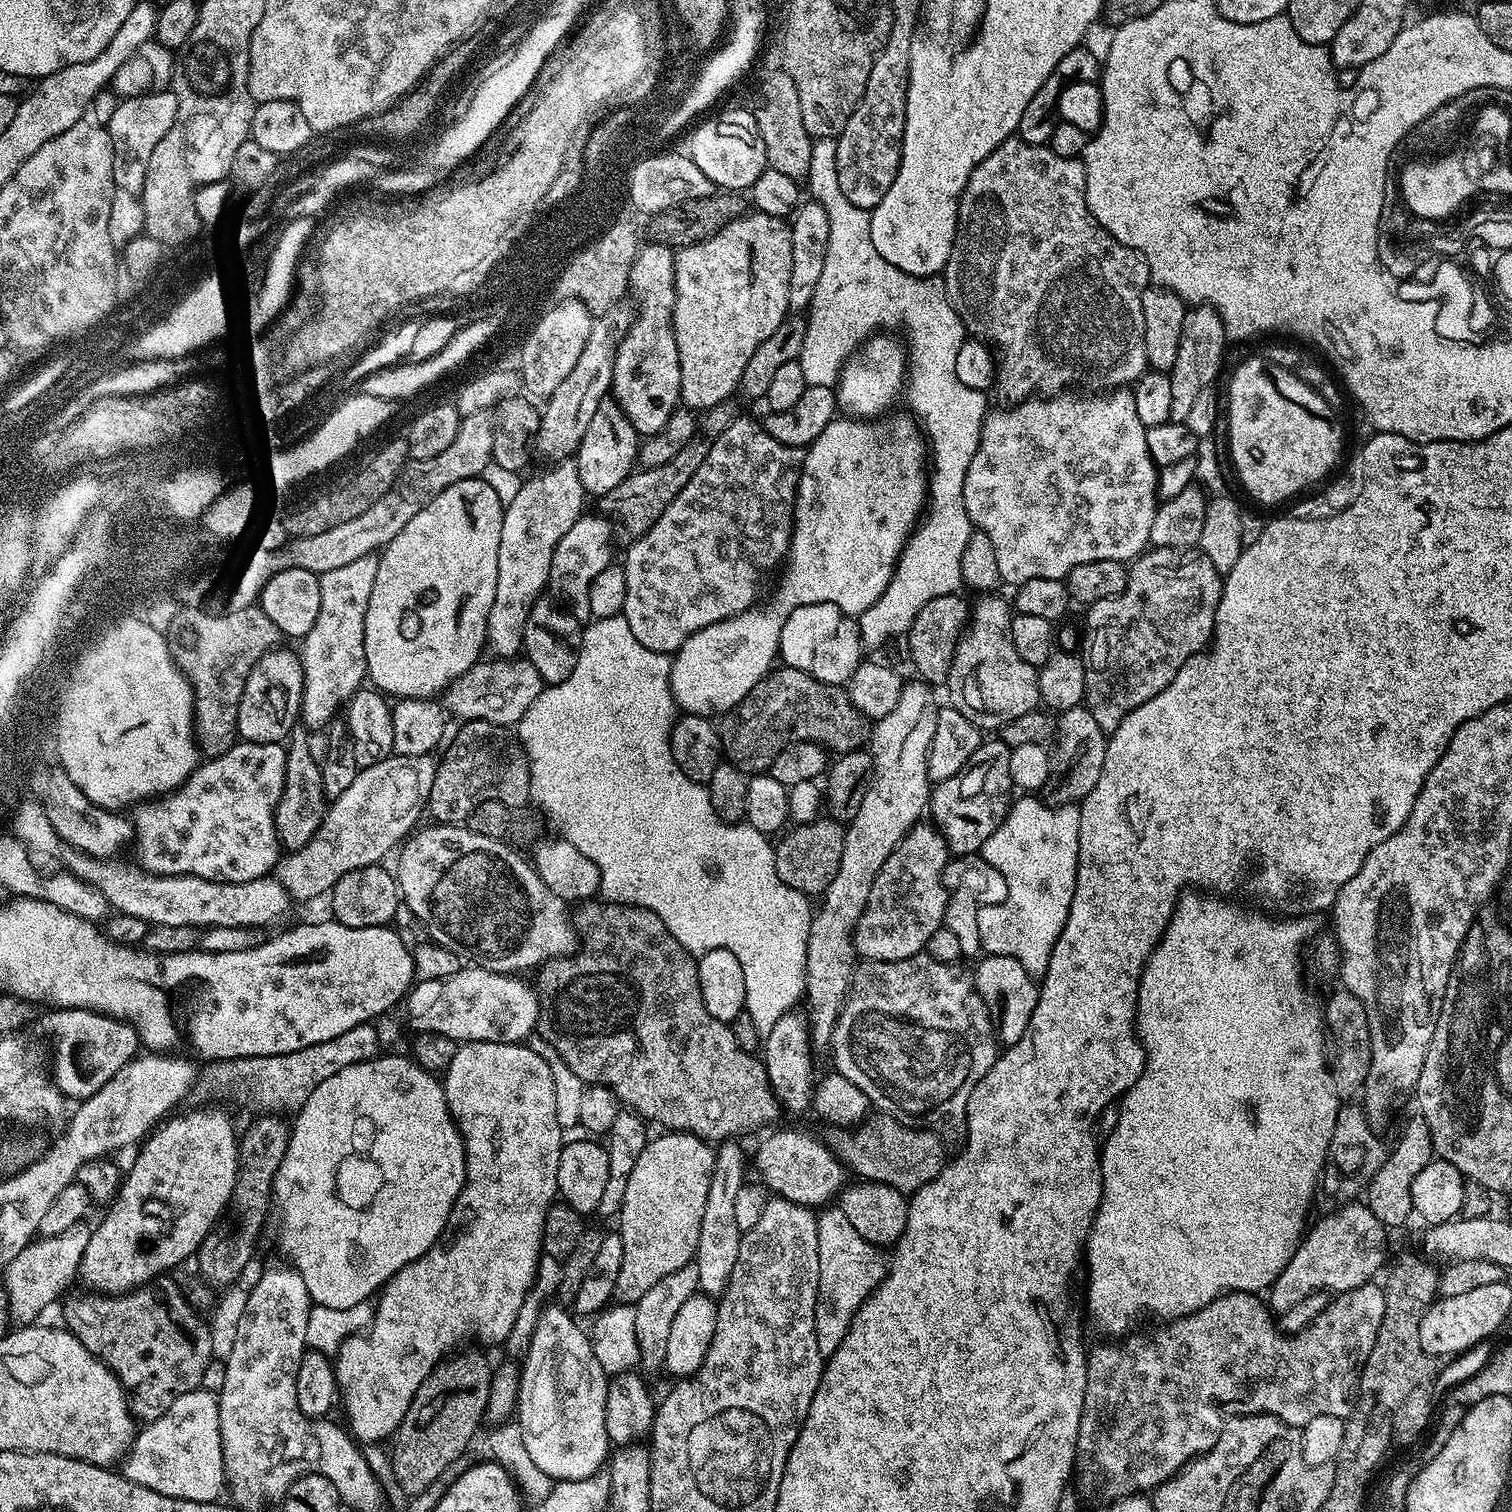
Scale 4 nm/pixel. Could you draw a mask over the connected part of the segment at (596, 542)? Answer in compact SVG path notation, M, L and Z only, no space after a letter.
M591 514L580 516L578 522L574 522L574 526L570 526L566 534L562 534L562 542L558 542L554 558L550 562L548 588L554 595L564 599L563 607L580 622L587 621L590 617L590 582L594 582L594 578L598 578L598 574L602 574L602 570L606 570L606 566L614 560L608 549L612 544L613 525L605 520Z

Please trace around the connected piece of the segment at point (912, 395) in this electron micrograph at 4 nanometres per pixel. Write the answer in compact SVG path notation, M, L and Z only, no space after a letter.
M816 140L812 146L812 157L810 158L810 170L806 177L806 188L812 191L811 199L824 207L826 210L826 218L830 222L830 238L826 242L826 263L822 266L822 278L818 278L818 286L812 295L812 303L810 305L811 316L807 317L808 330L806 338L802 342L802 350L800 351L800 365L802 366L802 374L806 374L806 382L814 386L832 386L837 383L841 368L847 364L853 352L857 351L863 345L869 336L873 335L877 330L892 330L888 328L904 328L904 332L908 335L906 339L906 400L912 403L911 411L915 413L921 421L922 428L926 433L927 443L930 445L930 479L928 481L928 498L926 501L926 511L923 513L922 519L919 521L918 527L908 537L908 543L904 545L904 550L900 554L900 560L896 563L896 572L892 576L892 581L888 584L886 590L882 594L882 598L874 604L870 610L866 610L858 617L858 627L860 629L860 642L865 649L880 648L887 642L891 636L903 637L907 633L908 627L914 622L914 618L918 618L918 610L922 610L922 606L926 606L926 602L934 602L934 598L942 598L946 594L956 592L961 587L963 581L962 574L962 556L966 551L967 543L974 531L974 525L970 517L966 514L966 502L964 501L964 487L966 486L966 470L970 470L970 462L974 462L974 454L978 450L980 435L982 434L982 426L984 425L984 417L990 411L990 405L983 391L978 388L967 388L962 386L962 382L958 382L958 374L956 367L958 366L958 352L962 350L966 333L964 323L961 322L959 314L954 310L954 306L948 300L948 293L944 291L944 285L936 278L921 278L911 276L902 270L898 270L898 266L894 266L890 262L886 262L886 258L882 258L882 254L878 254L878 250L874 250L874 242L870 234L870 222L872 217L869 209L854 206L854 202L850 202L850 198L846 198L846 194L842 194L842 186L838 186L838 166L836 165L836 140Z

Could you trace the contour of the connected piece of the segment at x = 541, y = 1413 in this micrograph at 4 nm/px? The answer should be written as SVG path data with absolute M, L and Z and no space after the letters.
M548 1304L541 1309L531 1337L527 1341L527 1344L529 1343L528 1357L525 1358L524 1364L522 1363L520 1397L516 1403L516 1412L518 1413L518 1423L521 1426L522 1441L525 1442L526 1451L530 1454L531 1461L542 1470L542 1473L548 1475L553 1482L562 1480L585 1480L601 1471L610 1456L610 1441L606 1430L606 1396L610 1376L609 1373L605 1372L604 1367L600 1365L598 1358L594 1354L589 1333L585 1331L585 1329L583 1332L579 1324L562 1308L564 1307L563 1305L557 1305L558 1306L552 1304L549 1306Z

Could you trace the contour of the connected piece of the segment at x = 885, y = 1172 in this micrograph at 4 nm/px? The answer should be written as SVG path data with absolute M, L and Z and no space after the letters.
M887 1114L869 1115L859 1126L835 1135L834 1151L847 1169L853 1168L865 1181L888 1184L905 1194L933 1180L946 1163L945 1145L936 1133L901 1124Z

